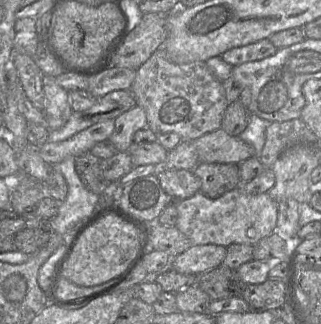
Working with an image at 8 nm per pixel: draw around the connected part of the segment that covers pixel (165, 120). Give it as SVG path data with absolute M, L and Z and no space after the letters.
M163 47L136 70L130 91L146 113L147 128L156 135L176 133L183 141L194 141L221 128L229 105L222 82L213 76L206 62L173 63Z

